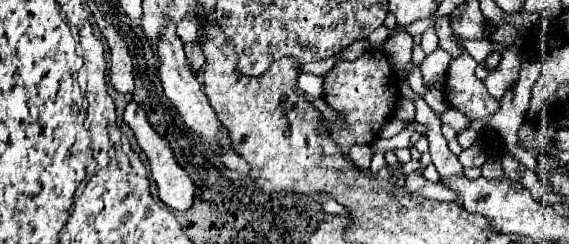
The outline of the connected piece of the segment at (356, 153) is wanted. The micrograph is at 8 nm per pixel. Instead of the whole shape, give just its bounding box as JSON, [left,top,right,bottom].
[350,146,372,171]

